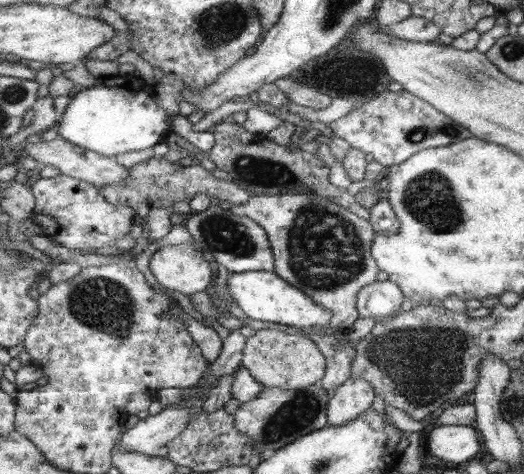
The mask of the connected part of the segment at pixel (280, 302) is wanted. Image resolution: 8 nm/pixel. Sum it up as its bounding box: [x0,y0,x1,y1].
[227,270,333,328]

